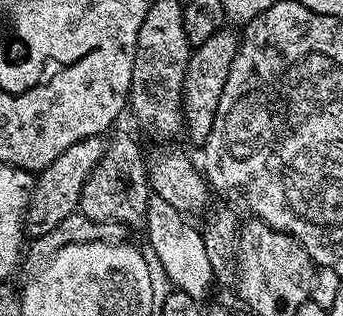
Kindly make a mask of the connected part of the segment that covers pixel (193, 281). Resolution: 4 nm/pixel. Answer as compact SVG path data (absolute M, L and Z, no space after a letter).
M153 196L149 199L149 209L147 211L147 227L149 226L149 242L151 245L153 245L153 254L152 257L155 259L157 257L157 262L159 265L162 266L163 269L165 269L165 274L167 277L170 278L171 281L173 281L172 285L176 287L178 290L182 290L183 292L187 292L187 296L191 296L192 298L198 299L198 300L205 300L205 297L209 294L209 289L215 286L214 276L211 268L210 258L207 257L207 251L204 248L204 236L202 234L202 231L198 229L197 226L193 227L188 217L184 214L180 214L178 210L175 208L171 208L171 204L167 204L167 200L163 200L162 198Z

